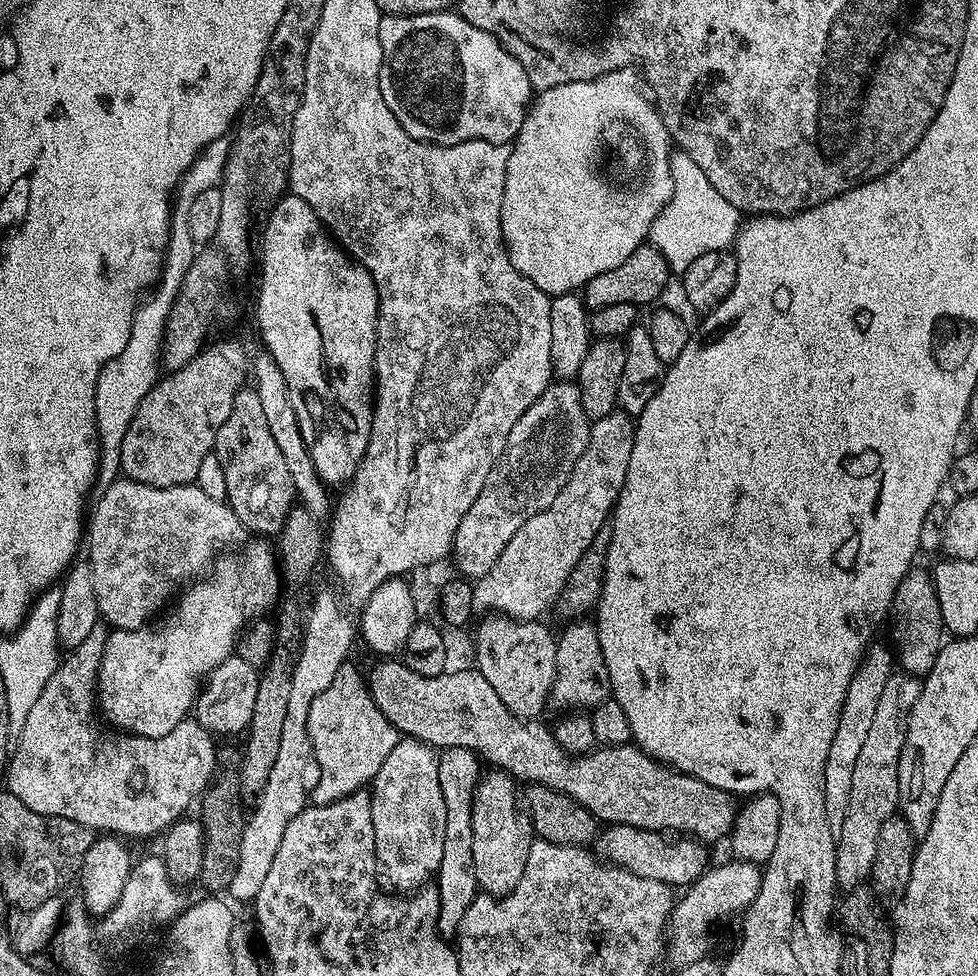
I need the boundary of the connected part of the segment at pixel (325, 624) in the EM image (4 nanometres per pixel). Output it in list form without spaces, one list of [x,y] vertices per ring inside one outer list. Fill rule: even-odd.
[[[318,593],[316,601],[313,604],[311,601],[306,612],[298,662],[290,678],[290,699],[286,705],[286,718],[278,745],[278,762],[274,762],[274,770],[270,770],[270,778],[255,801],[256,809],[253,812],[251,810],[242,830],[238,868],[234,871],[233,881],[226,889],[227,895],[233,901],[255,901],[258,890],[262,890],[266,873],[274,862],[274,854],[278,854],[278,846],[282,846],[282,834],[286,834],[290,818],[298,815],[303,808],[309,807],[312,791],[320,777],[320,767],[308,733],[310,702],[314,702],[314,698],[322,694],[322,690],[326,690],[330,682],[334,682],[338,670],[345,667],[347,660],[344,659],[355,640],[358,640],[357,617],[348,613],[347,606],[336,600],[334,593]]]

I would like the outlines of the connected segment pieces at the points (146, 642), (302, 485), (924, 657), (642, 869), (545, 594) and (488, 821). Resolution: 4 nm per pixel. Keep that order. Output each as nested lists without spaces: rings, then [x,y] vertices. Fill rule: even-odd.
[[[264,544],[250,545],[240,560],[242,568],[232,560],[219,561],[214,568],[216,577],[213,580],[200,578],[185,587],[179,593],[180,601],[176,609],[165,620],[157,624],[148,622],[136,629],[117,628],[109,631],[106,650],[102,654],[102,666],[96,679],[96,690],[99,711],[113,729],[160,740],[162,734],[170,734],[170,730],[174,730],[174,726],[178,726],[178,722],[185,720],[193,711],[198,689],[208,673],[226,657],[233,655],[241,632],[253,620],[267,617],[282,599],[278,556],[269,545],[268,548]]]
[[[266,350],[260,352],[254,360],[254,381],[252,381],[252,386],[258,394],[258,398],[261,399],[262,411],[265,413],[266,422],[269,423],[270,434],[273,435],[274,442],[277,443],[278,450],[281,451],[282,458],[285,459],[286,470],[290,473],[295,497],[317,519],[325,519],[331,513],[332,498],[329,498],[329,489],[316,471],[313,459],[310,458],[309,450],[306,449],[301,428],[298,426],[294,404],[290,400],[286,378],[283,377],[282,370],[279,369],[278,364],[274,362],[273,356]]]
[[[913,568],[896,587],[893,600],[894,650],[899,667],[909,675],[924,676],[933,668],[944,642],[941,606],[935,580],[925,569]]]
[[[625,824],[605,827],[599,833],[594,848],[607,863],[616,864],[619,868],[630,870],[642,878],[654,878],[654,882],[669,886],[687,886],[694,883],[710,864],[708,852],[704,849],[707,847],[691,836],[651,832]]]
[[[623,410],[606,414],[606,418],[592,424],[586,450],[558,498],[546,510],[534,514],[534,518],[526,518],[518,534],[506,542],[506,550],[502,550],[498,562],[475,581],[473,606],[477,613],[503,614],[513,620],[536,622],[551,604],[553,607],[559,601],[570,574],[578,566],[578,558],[586,554],[596,535],[609,523],[626,482],[635,433],[633,417]]]
[[[488,770],[476,783],[472,799],[472,825],[474,826],[474,874],[481,893],[497,898],[512,892],[526,870],[526,854],[534,839],[532,819],[516,797],[517,781],[506,772]]]

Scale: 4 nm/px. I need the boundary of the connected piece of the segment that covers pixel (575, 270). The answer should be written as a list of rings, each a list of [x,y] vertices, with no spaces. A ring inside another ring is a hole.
[[[628,66],[619,67],[618,70],[610,73],[607,71],[597,80],[566,82],[553,88],[543,89],[531,101],[528,112],[524,115],[520,132],[510,144],[512,153],[506,162],[506,186],[502,194],[502,218],[500,219],[504,242],[508,245],[508,257],[514,270],[530,278],[530,282],[534,282],[534,286],[538,286],[538,290],[542,290],[549,298],[583,289],[584,285],[590,282],[590,278],[598,278],[598,274],[606,274],[606,270],[614,270],[614,266],[622,266],[622,262],[626,262],[626,258],[630,258],[634,250],[645,247],[646,241],[652,235],[652,227],[658,214],[672,200],[676,177],[674,160],[672,164],[674,144],[669,137],[668,127],[660,117],[660,109],[642,87],[641,77]]]

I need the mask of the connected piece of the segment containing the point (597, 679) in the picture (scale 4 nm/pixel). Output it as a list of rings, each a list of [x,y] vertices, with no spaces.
[[[580,618],[556,641],[556,677],[550,697],[560,710],[591,710],[612,696],[610,670],[606,670],[606,658],[602,658],[602,646],[598,642],[596,625],[591,619]]]

